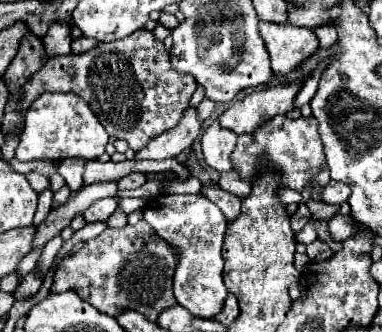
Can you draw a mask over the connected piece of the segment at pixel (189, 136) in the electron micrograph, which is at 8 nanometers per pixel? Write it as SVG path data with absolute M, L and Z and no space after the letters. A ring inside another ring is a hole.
M187 107L187 111L183 113L183 119L177 123L177 127L151 139L149 147L143 147L141 151L135 153L135 161L175 159L181 151L185 151L193 145L193 141L197 139L199 133L201 133L201 121L197 119L197 109Z

